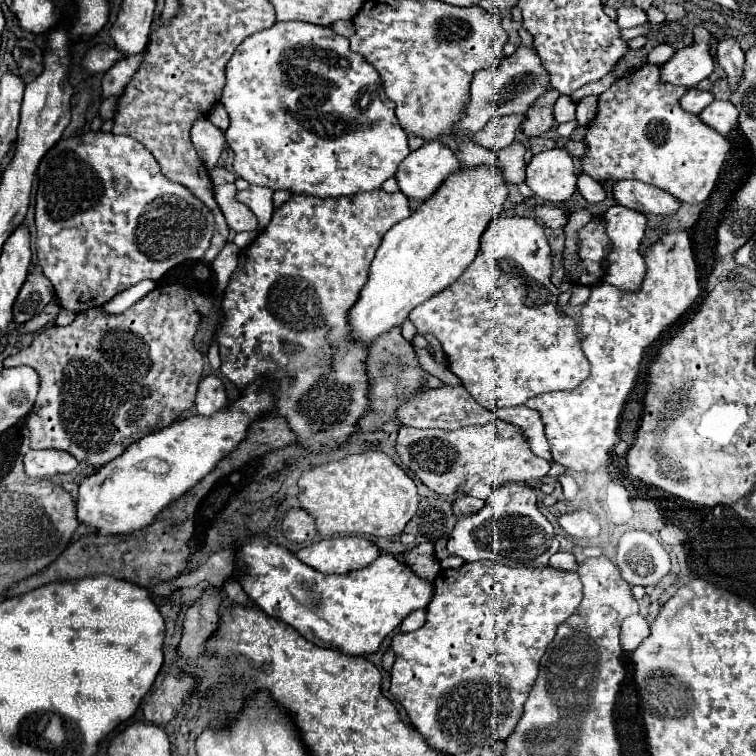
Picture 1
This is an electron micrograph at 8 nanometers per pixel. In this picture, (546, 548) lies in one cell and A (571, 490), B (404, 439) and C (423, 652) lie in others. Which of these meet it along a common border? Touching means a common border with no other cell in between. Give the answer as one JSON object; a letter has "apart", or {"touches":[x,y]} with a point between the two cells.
{"A":"apart","B":{"touches":[504,484]},"C":{"touches":[506,565]}}

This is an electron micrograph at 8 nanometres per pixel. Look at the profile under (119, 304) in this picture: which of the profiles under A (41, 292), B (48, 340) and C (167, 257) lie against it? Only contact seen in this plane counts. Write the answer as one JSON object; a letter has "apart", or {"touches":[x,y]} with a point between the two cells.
{"A":"apart","B":{"touches":[128,307]},"C":{"touches":[129,287]}}

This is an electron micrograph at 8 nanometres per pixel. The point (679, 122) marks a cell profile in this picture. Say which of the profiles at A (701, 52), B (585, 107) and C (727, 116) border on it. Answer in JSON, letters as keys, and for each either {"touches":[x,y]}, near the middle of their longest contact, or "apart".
{"A":{"touches":[669,82]},"B":{"touches":[595,112]},"C":{"touches":[710,127]}}

